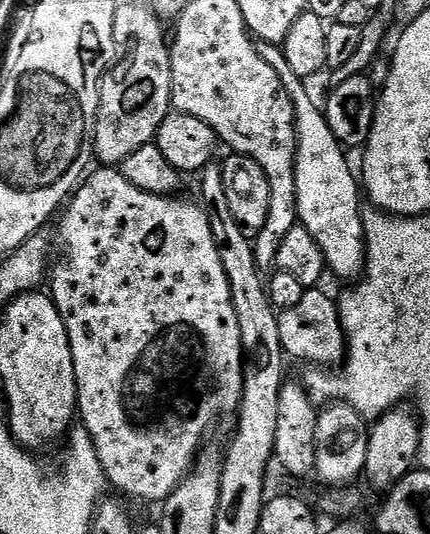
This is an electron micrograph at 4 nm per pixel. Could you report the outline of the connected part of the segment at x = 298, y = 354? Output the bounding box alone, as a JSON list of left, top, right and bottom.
[278,289,347,368]

